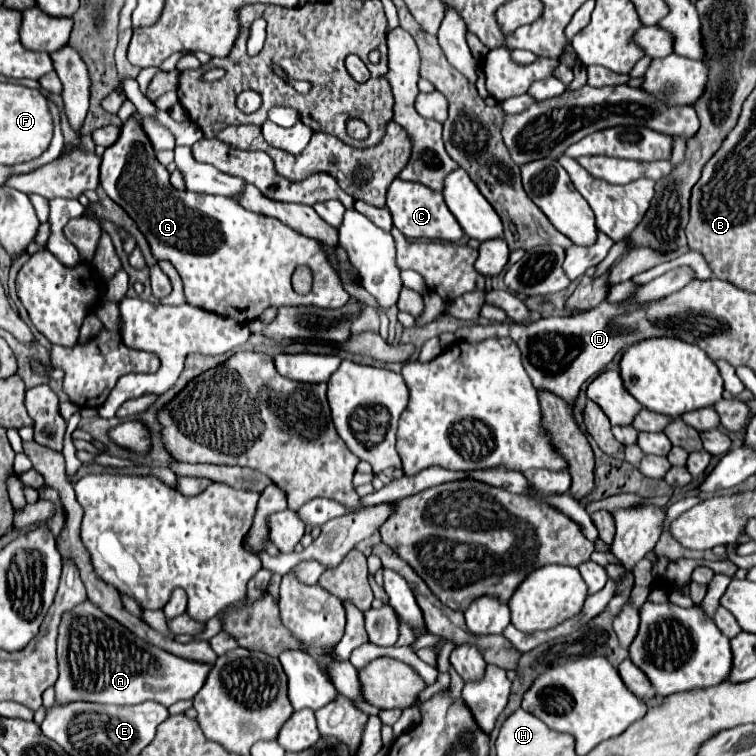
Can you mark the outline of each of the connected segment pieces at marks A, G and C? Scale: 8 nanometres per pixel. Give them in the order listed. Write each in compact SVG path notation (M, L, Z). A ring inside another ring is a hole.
M88 598L82 604L68 610L66 614L62 614L62 622L58 628L58 668L60 668L60 676L54 688L58 688L56 700L62 706L68 702L78 702L78 700L118 704L118 706L132 706L144 700L156 700L164 706L170 706L178 700L190 700L202 688L210 672L210 666L206 664L182 660L156 646L152 646L152 652L150 652L148 642L130 634L130 630L126 630L120 622L110 618L108 614L102 614L102 610Z
M130 116L118 140L106 148L100 166L100 180L110 194L110 198L120 204L138 224L138 228L148 238L152 252L158 260L170 260L184 282L184 296L190 306L212 312L220 318L236 318L238 324L254 322L270 306L320 306L320 308L340 308L350 300L350 294L344 290L342 280L338 278L336 268L330 264L320 242L308 238L280 220L264 214L250 212L238 202L226 196L212 194L194 194L178 192L168 182L168 170L156 160L152 142L148 140L138 116ZM298 266L308 266L312 270L312 290L306 296L300 296L292 290L290 278Z
M396 178L388 188L388 202L386 202L394 226L406 236L406 238L430 238L430 240L446 240L446 242L458 242L464 232L452 212L448 210L444 196L440 192L430 190L428 186L420 182L406 182Z

